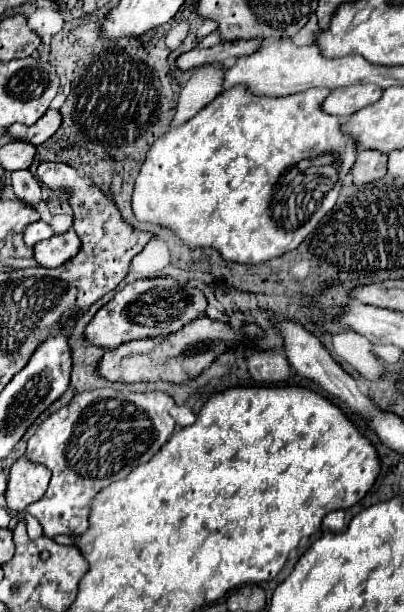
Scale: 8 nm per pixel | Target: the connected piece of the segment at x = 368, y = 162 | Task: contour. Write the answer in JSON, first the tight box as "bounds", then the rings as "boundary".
{"bounds":[352,150,388,186],"boundary":[[[360,150],[356,162],[352,166],[352,184],[362,186],[374,182],[386,174],[386,160],[388,156],[376,150]]]}

